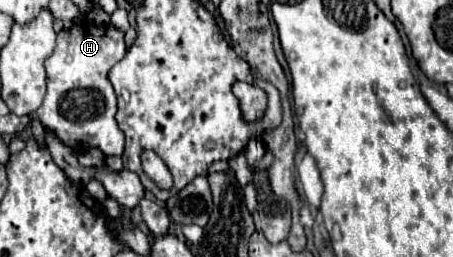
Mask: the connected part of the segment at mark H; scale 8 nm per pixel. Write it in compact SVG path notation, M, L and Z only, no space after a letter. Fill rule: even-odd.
M73 24L57 34L55 52L45 60L47 96L39 110L29 114L75 152L99 148L105 156L123 156L125 134L115 122L117 96L107 78L109 70L127 54L125 32L113 26Z

